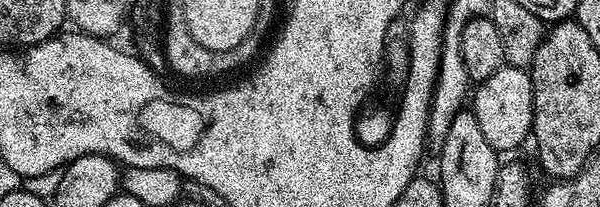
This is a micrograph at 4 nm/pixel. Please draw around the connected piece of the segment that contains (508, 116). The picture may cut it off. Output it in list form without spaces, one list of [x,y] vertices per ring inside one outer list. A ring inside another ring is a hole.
[[[504,65],[497,69],[493,77],[485,77],[485,81],[477,84],[473,91],[473,103],[474,99],[477,125],[481,125],[481,134],[495,151],[515,151],[526,139],[528,142],[533,125],[533,85],[530,74],[524,68]]]

